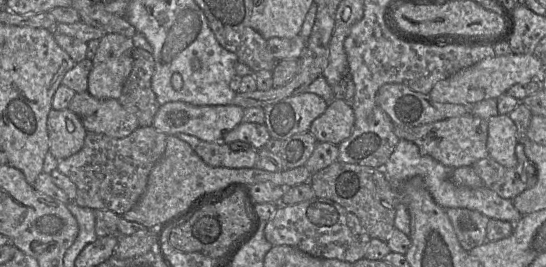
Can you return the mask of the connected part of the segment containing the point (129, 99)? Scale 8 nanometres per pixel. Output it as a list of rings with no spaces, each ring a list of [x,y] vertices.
[[[140,48],[132,50],[132,58],[133,68],[118,101],[136,116],[140,127],[148,127],[161,106],[151,88],[155,61],[150,52]]]

